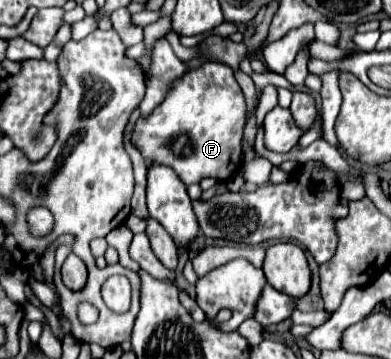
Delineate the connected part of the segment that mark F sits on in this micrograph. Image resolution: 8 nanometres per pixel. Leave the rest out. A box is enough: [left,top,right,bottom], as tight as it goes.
[131,61,245,185]

